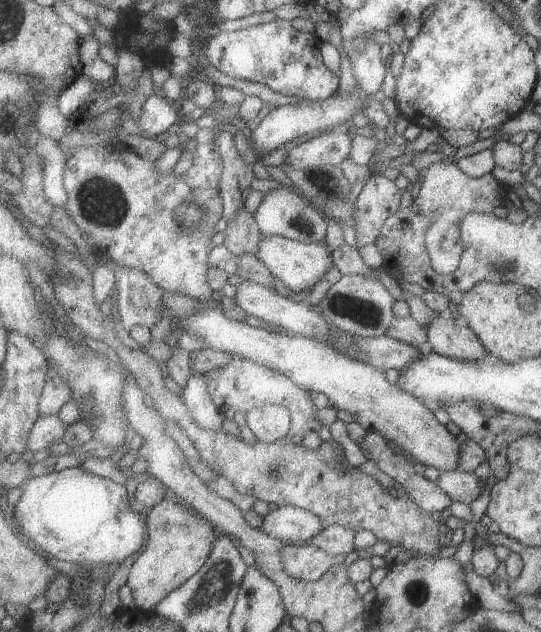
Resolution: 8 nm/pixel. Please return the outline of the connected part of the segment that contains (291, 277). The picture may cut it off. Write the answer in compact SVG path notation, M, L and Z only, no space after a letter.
M262 235L261 249L259 249L259 259L275 273L287 286L297 293L315 289L321 279L327 277L327 273L333 269L334 263L331 259L332 249L329 243L303 243L275 235L275 237L265 237Z

